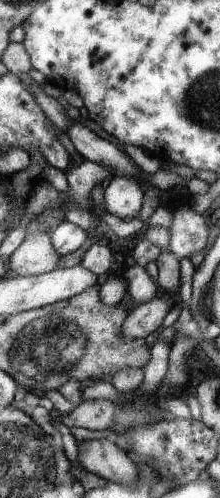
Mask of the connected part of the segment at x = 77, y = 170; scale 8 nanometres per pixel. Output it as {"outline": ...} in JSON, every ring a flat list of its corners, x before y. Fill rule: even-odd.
{"outline":[[84,159,81,164,71,166,66,172,71,202,91,209,91,191,96,182,103,181,107,176,115,176,107,167]]}

